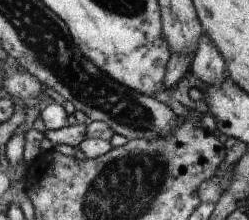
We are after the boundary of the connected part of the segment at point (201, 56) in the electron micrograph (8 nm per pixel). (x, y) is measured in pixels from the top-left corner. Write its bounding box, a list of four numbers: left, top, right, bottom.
[190,32,227,84]

